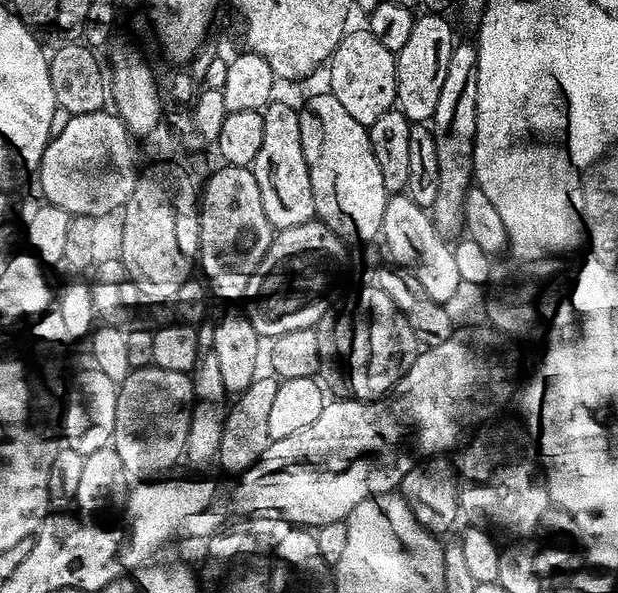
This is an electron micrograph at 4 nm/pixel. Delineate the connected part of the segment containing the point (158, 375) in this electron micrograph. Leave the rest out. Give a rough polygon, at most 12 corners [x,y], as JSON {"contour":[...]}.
{"contour":[[147,366],[117,388],[112,447],[137,481],[185,454],[193,380]]}

